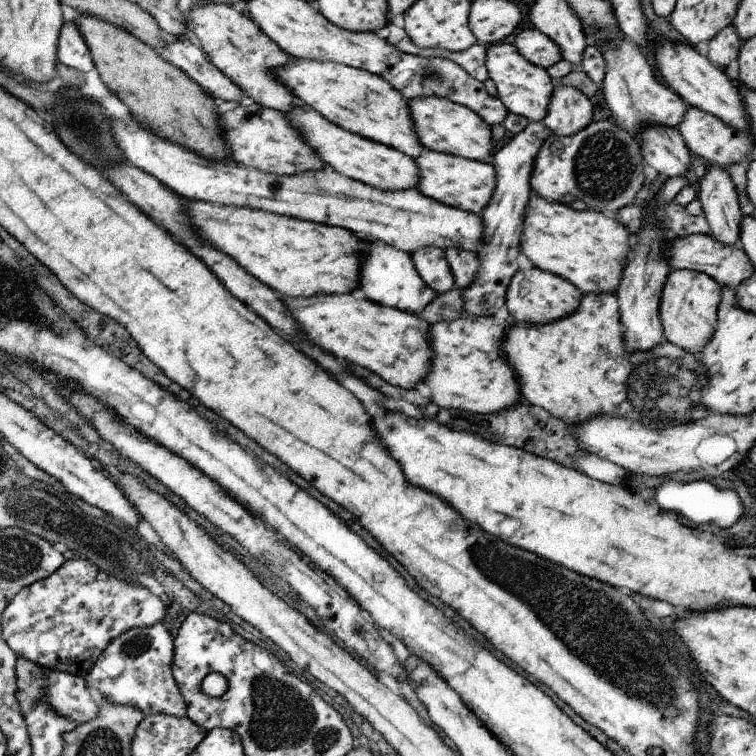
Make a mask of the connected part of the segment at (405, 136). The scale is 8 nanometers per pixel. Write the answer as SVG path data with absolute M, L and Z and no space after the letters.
M294 59L274 68L273 74L300 103L314 108L342 129L394 148L412 159L423 152L406 100L380 76L341 63L313 59Z

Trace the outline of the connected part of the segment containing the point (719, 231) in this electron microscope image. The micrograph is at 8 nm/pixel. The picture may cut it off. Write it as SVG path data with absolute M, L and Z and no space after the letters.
M708 166L700 185L698 200L702 204L709 235L726 247L739 244L743 213L728 172L722 167Z

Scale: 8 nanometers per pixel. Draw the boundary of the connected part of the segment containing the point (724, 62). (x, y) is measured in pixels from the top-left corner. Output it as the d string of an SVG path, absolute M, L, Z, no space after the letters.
M728 26L708 44L707 60L716 68L725 71L732 60L738 59L743 44L734 26Z

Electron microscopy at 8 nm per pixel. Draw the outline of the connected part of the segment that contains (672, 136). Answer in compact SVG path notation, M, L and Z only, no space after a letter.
M654 125L638 136L641 154L652 173L659 176L662 183L673 177L684 177L694 157L686 147L677 128Z

